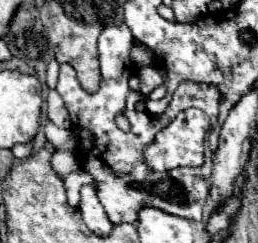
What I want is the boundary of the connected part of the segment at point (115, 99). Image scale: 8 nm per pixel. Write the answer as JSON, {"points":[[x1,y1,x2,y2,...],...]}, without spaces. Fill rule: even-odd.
{"points":[[124,23,106,27,100,33,102,81,100,81,100,89,96,93,86,93,80,87,80,83,76,79,76,71,72,69,72,65,68,65,68,63,60,65,60,77,58,77,56,91,60,93,60,97,64,99,68,111,70,111,72,125,78,129,82,129,82,127,90,129,94,133,94,139,96,139,94,147,88,153,82,151,82,163,88,169,88,173,94,177,100,203,104,205,108,219,114,225,136,223,138,211,142,207,154,207,154,209,166,211,170,215,202,221,204,219,204,207,208,201,208,181,210,181,210,173,212,173,212,161,206,159,204,165,200,165,200,167,176,167,168,173,152,173,144,165,142,151,148,143,152,143,154,135,160,129,164,129,168,123,172,123,180,111,186,111,190,107,202,109,216,123,218,113,220,113,218,107,220,107,222,93,216,85,206,85,206,83,200,85,194,81,184,81,174,91,172,101,162,115,154,117,150,113,126,111,126,95,130,91,128,79,136,71,136,67,132,65,132,61,128,57,128,49,132,45,132,39,134,37,132,37,128,25,124,25],[118,115,124,115,130,121,130,131,118,129,116,121,114,121]]}

